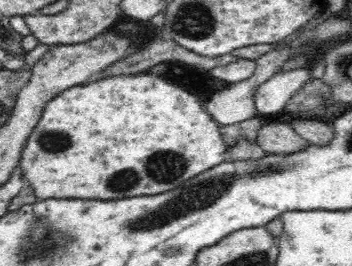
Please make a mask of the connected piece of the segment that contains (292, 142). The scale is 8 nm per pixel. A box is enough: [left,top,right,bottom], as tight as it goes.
[255,121,309,154]

